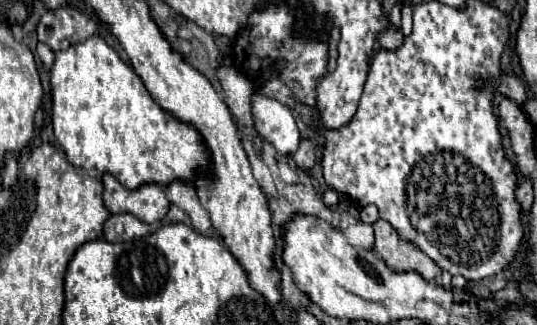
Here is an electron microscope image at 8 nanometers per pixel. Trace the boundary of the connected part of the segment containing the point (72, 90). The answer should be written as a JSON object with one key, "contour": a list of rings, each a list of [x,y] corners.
{"contour":[[[99,35],[55,53],[51,93],[55,137],[75,167],[111,173],[127,189],[137,189],[143,183],[189,181],[209,167],[209,153],[199,131],[167,115],[151,99],[131,65],[123,63]]]}

